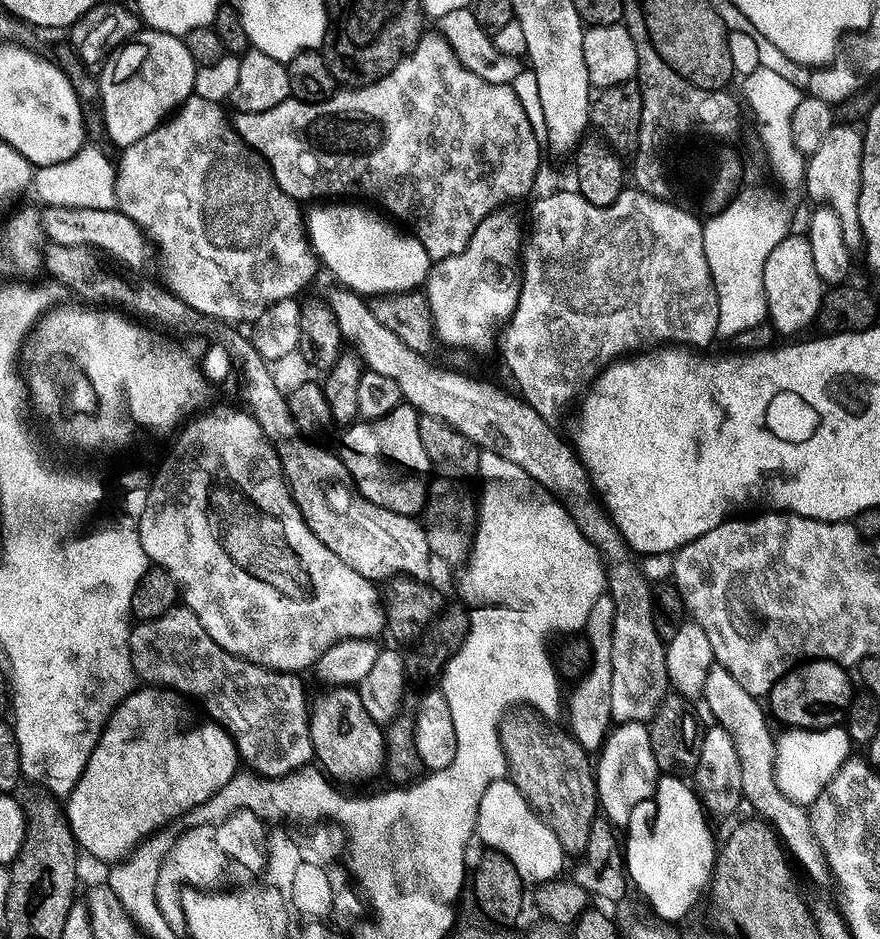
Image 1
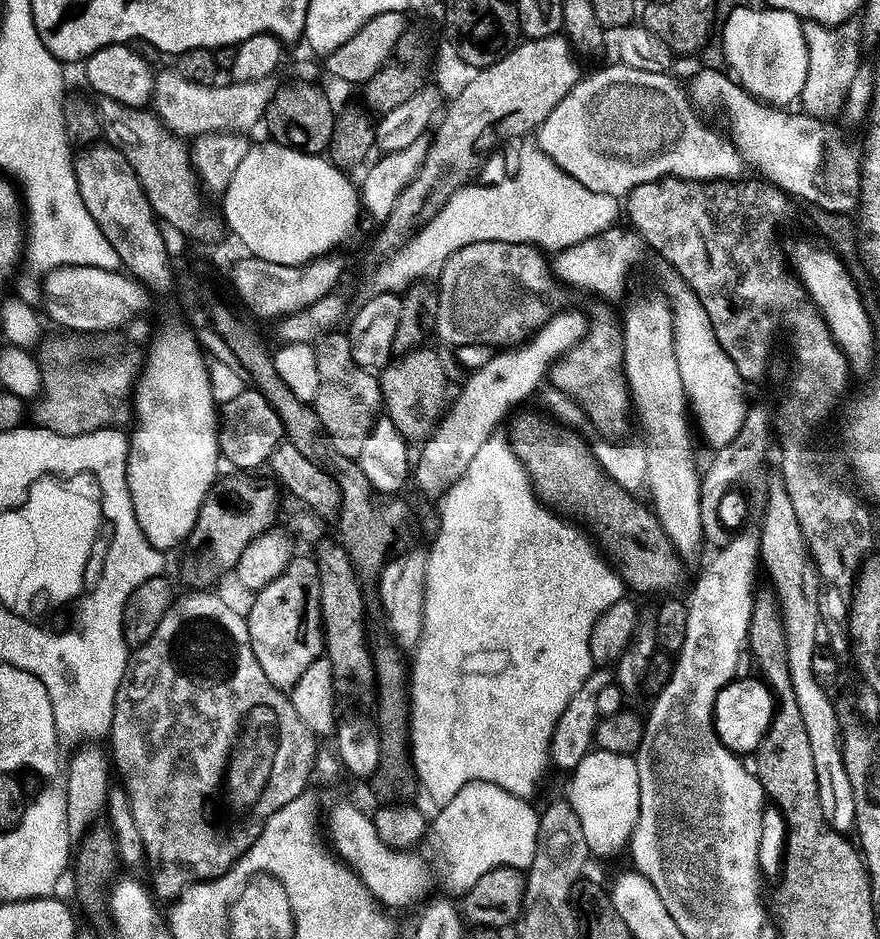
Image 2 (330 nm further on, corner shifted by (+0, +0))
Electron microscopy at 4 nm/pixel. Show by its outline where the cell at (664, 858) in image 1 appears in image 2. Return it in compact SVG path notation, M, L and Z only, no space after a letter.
M588 751L570 773L566 799L582 824L583 837L591 855L616 856L629 847L639 812L638 770L633 757Z

